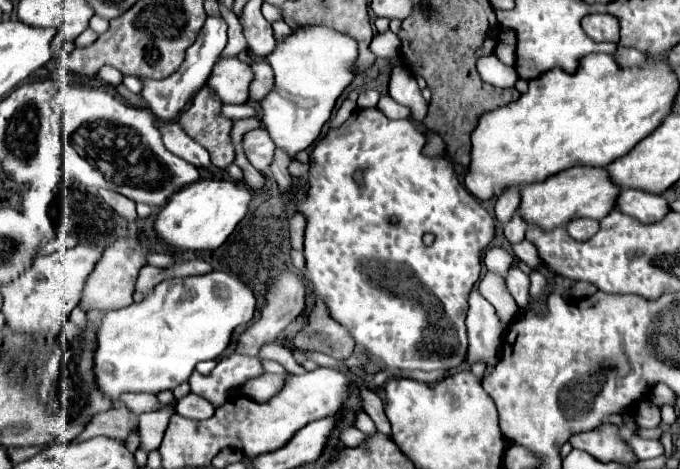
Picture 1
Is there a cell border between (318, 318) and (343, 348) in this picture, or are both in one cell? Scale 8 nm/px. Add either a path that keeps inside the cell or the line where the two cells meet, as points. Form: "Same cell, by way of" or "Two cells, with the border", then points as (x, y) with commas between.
Same cell, by way of (334, 331)

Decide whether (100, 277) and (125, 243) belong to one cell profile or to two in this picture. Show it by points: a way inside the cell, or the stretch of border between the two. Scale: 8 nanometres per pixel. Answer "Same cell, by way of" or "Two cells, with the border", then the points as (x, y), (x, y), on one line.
Same cell, by way of (112, 260)

